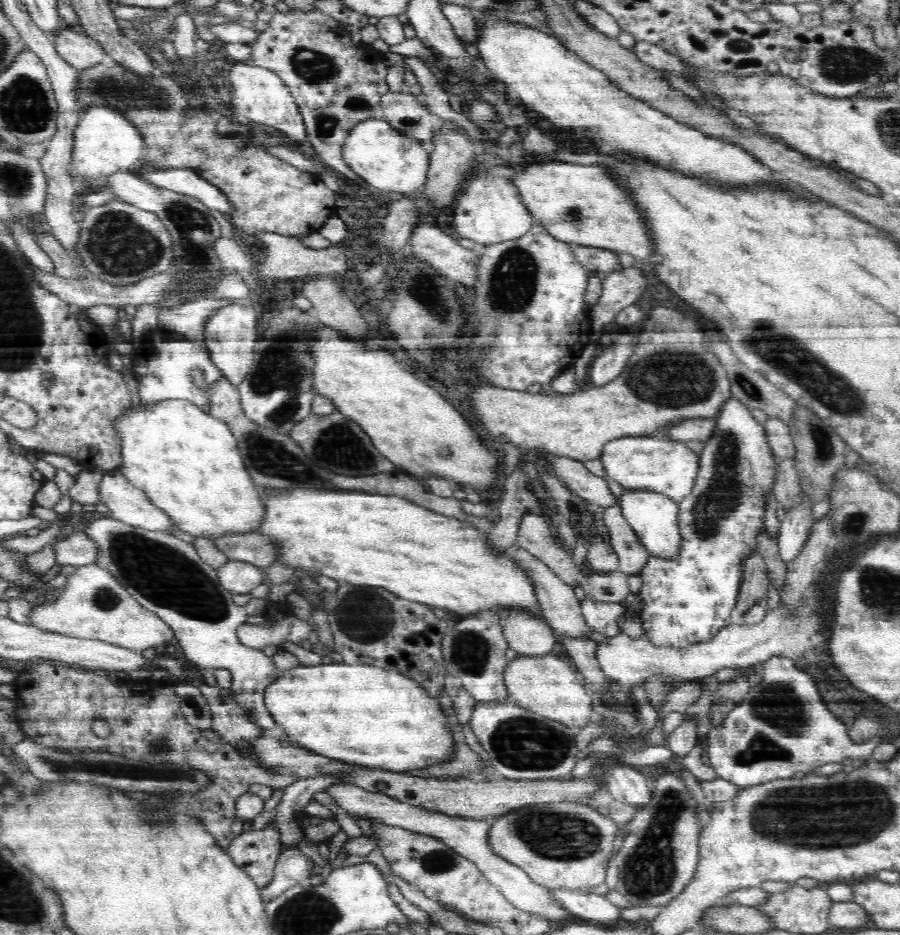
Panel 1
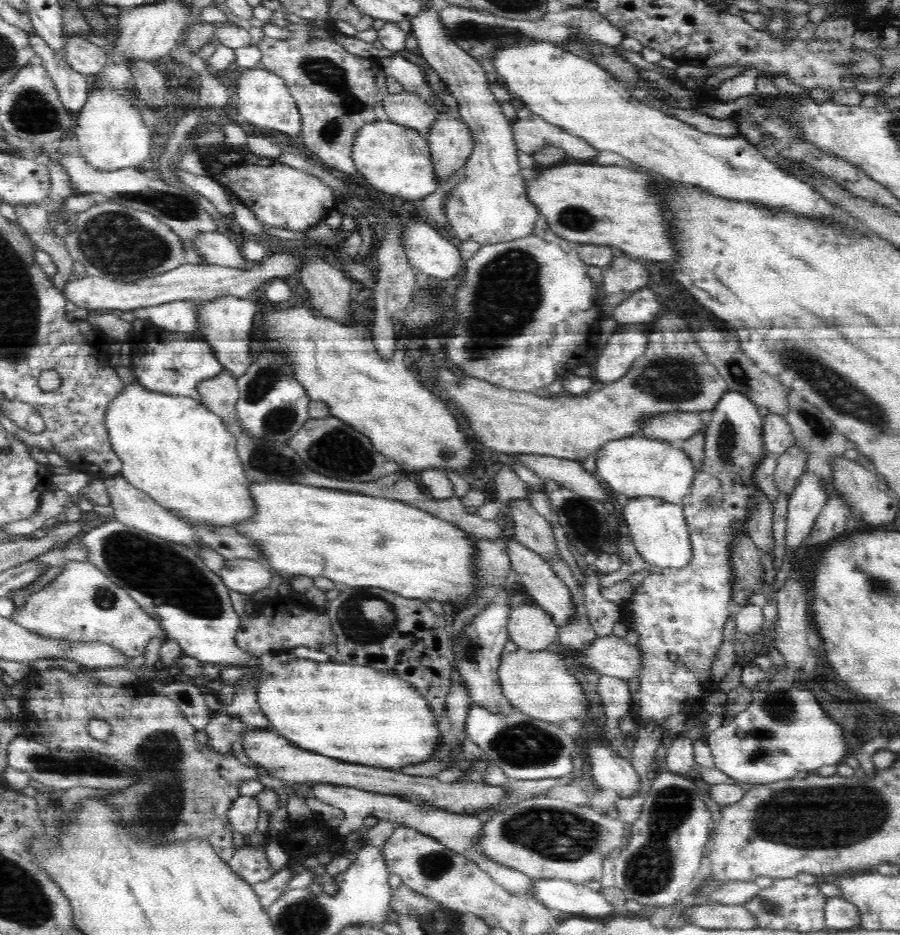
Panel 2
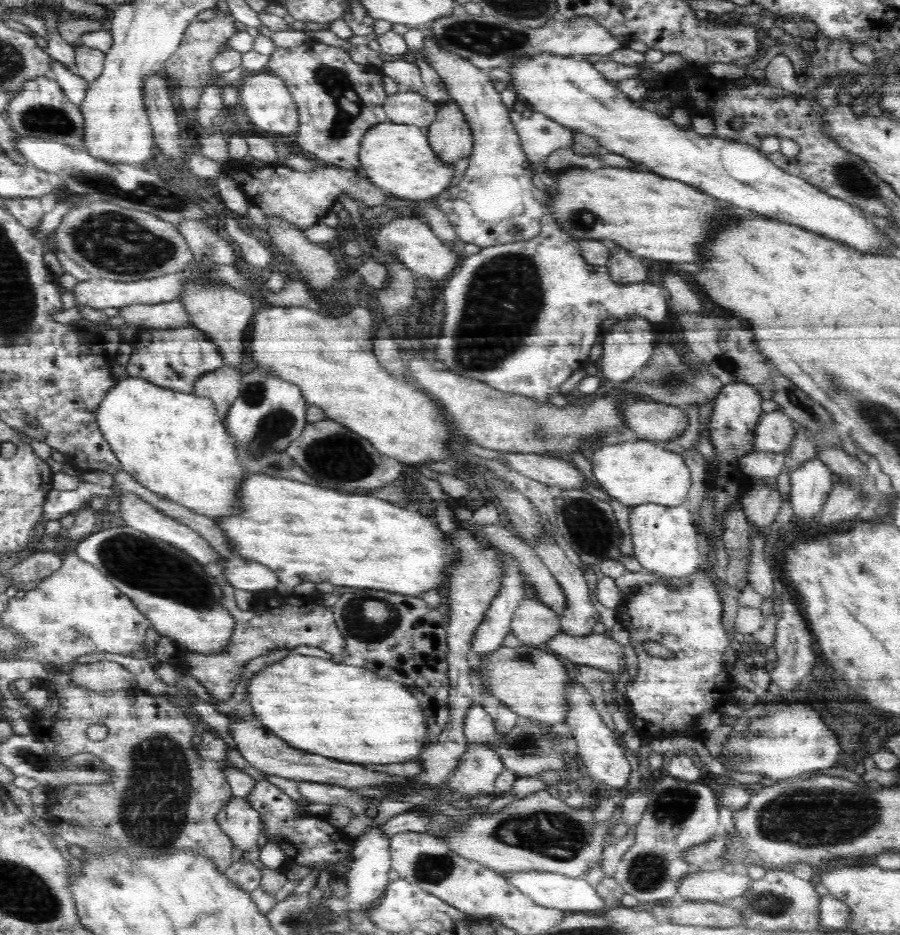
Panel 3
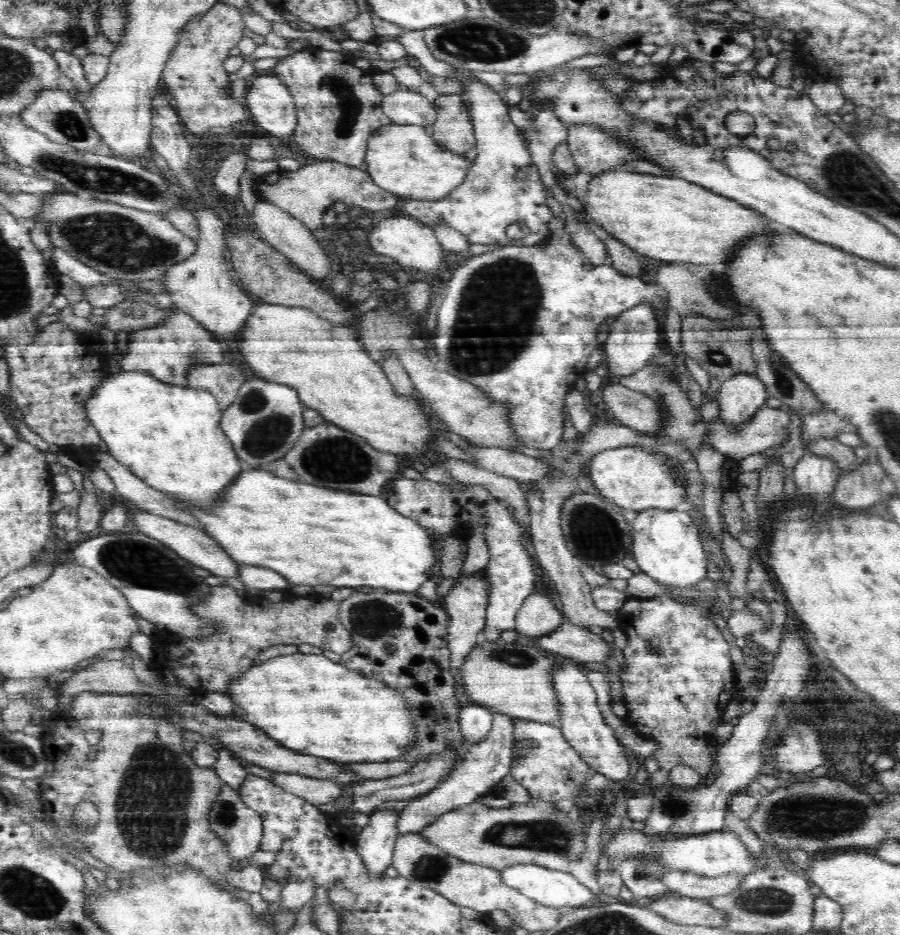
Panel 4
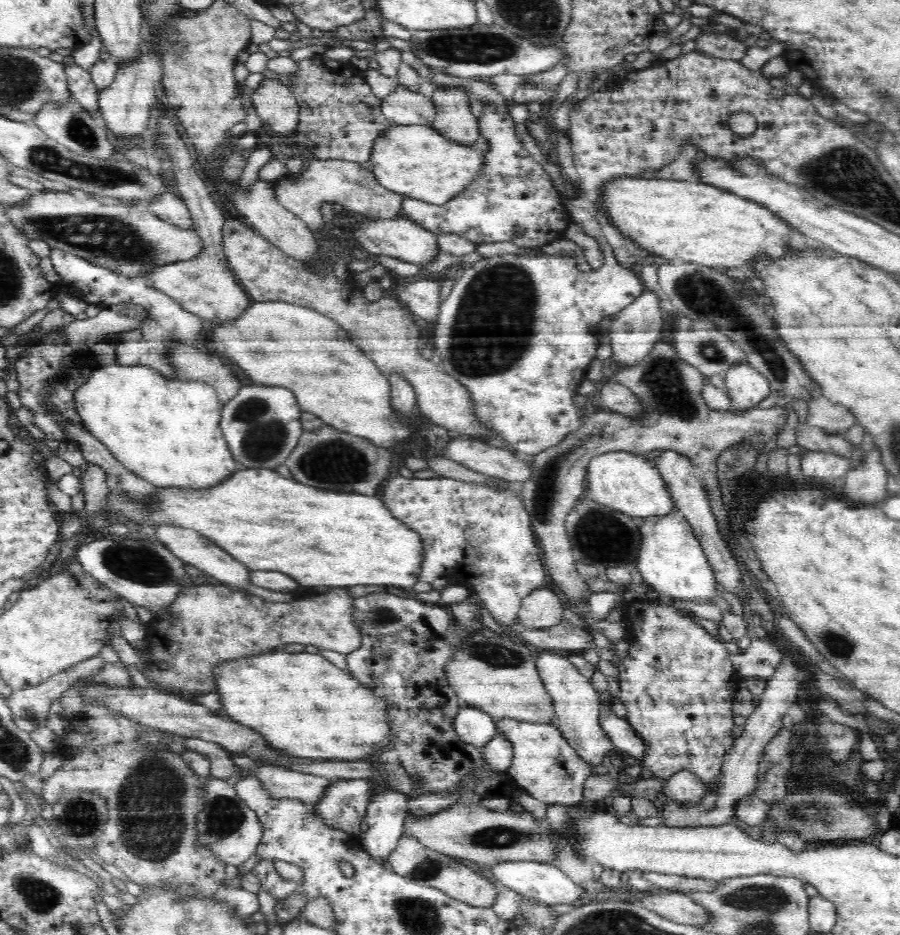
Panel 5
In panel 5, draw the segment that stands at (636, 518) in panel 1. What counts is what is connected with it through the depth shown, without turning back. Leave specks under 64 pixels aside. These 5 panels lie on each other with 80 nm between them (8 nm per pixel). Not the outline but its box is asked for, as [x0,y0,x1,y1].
[634,512,715,603]

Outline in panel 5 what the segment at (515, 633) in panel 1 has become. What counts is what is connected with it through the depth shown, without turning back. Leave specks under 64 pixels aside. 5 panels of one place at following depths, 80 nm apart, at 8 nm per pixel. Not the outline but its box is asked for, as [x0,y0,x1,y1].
[517,587,568,631]

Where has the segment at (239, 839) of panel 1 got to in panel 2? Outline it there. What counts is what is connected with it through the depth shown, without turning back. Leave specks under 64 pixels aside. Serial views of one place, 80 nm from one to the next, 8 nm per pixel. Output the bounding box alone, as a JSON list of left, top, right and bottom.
[228,837,274,885]

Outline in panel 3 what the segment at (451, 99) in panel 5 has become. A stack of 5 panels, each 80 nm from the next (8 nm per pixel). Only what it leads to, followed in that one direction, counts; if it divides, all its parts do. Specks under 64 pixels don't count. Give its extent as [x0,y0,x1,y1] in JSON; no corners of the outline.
[425,101,472,167]

